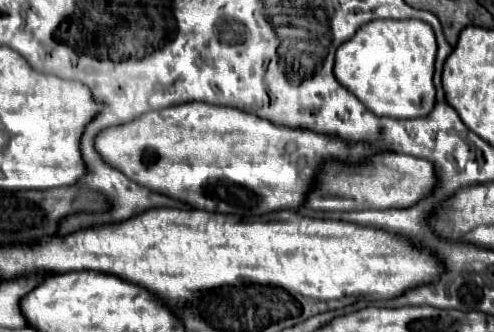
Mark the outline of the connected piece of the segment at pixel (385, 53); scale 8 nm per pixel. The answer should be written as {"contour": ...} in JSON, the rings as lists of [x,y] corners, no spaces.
{"contour":[[[375,19],[337,49],[335,77],[375,115],[393,119],[425,117],[435,105],[435,55],[437,41],[431,25],[417,19]]]}

